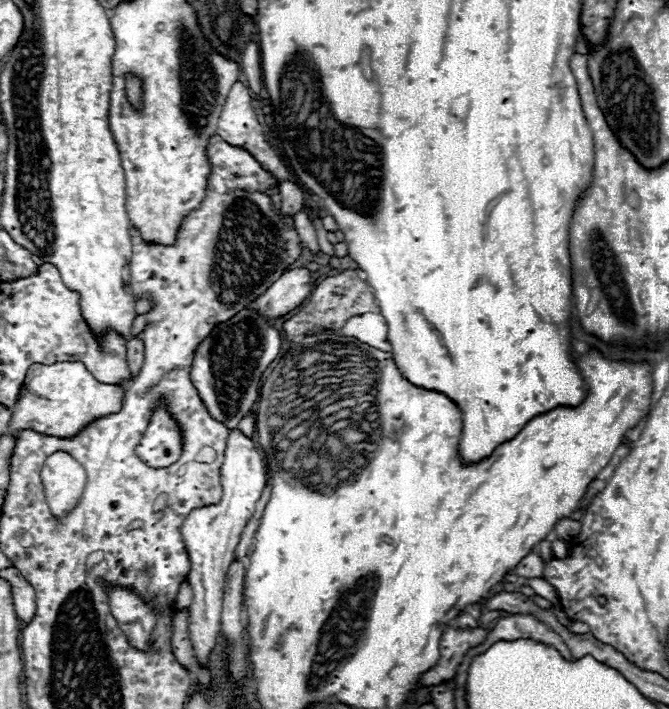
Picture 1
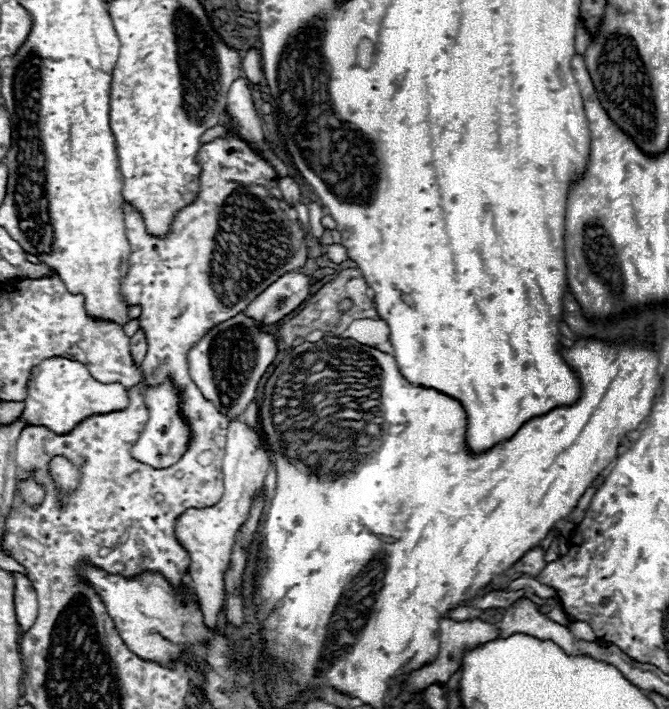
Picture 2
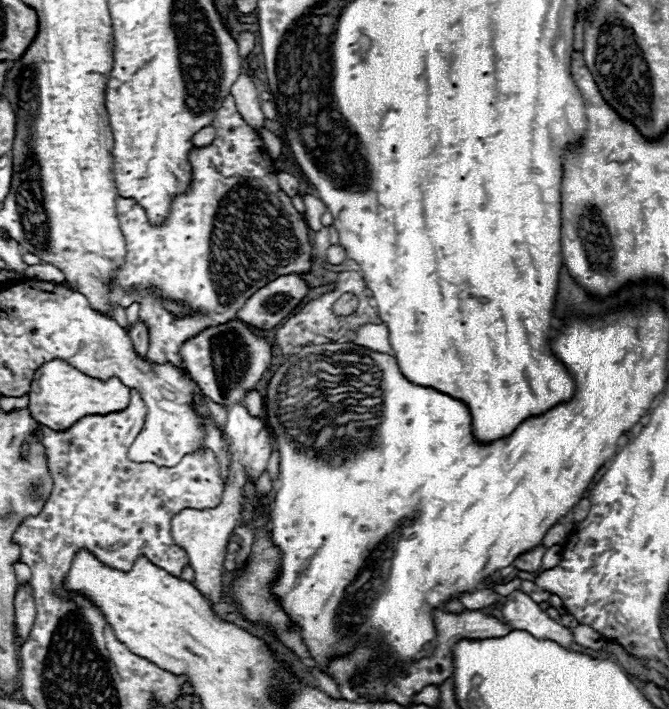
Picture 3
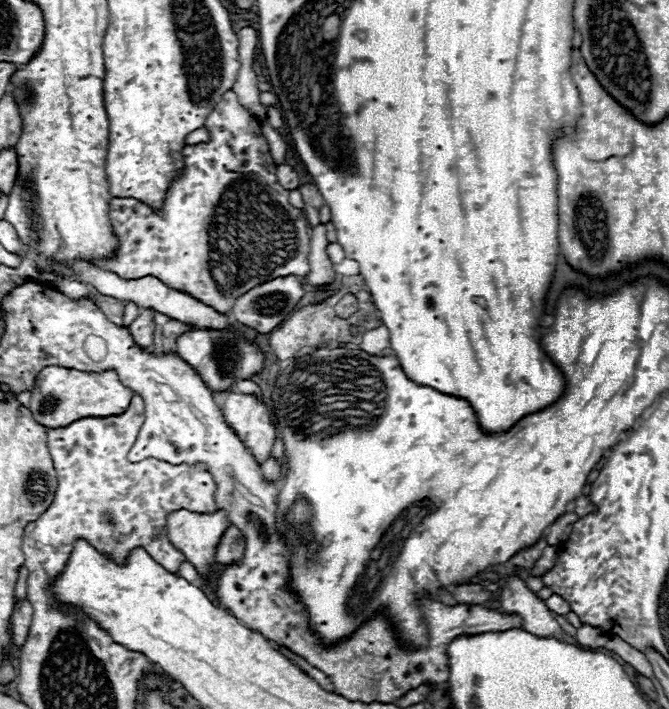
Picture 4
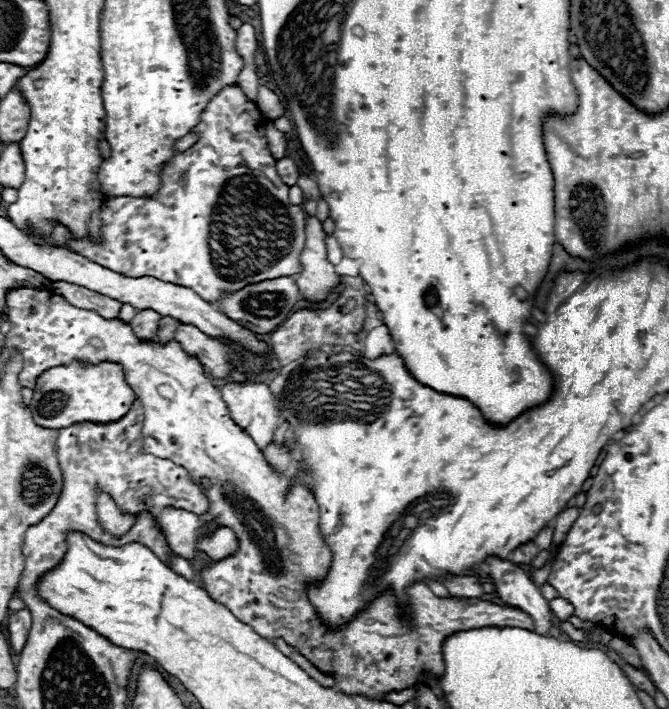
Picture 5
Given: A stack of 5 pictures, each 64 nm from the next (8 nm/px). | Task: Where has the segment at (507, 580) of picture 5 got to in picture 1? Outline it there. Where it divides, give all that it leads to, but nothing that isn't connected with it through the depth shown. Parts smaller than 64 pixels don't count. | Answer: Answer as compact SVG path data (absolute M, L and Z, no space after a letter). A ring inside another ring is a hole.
M510 614L510 616L502 618L502 620L498 620L498 624L494 626L494 630L490 630L490 634L488 634L488 638L486 638L484 644L472 648L472 650L466 654L466 658L464 658L462 666L460 666L460 672L466 672L472 656L488 650L494 642L498 642L498 640L518 640L518 638L532 638L532 640L536 640L536 642L550 644L550 646L554 646L566 660L572 660L572 652L568 650L566 642L564 642L550 626L546 626L544 622L540 622L540 620L538 620L536 616L532 616L532 614Z

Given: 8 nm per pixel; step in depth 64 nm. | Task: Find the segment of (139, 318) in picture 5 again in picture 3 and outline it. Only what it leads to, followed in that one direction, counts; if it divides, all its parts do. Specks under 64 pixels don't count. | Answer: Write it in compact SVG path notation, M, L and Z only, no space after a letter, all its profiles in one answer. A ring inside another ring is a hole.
M136 322L132 328L130 328L130 338L132 338L132 344L134 344L134 350L144 356L150 348L150 334L148 334L148 326L144 322Z

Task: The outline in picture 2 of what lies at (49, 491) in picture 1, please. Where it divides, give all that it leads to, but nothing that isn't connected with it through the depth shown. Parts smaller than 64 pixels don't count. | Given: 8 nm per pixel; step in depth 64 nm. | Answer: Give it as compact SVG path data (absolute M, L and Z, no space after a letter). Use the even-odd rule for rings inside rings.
M56 456L50 462L50 474L54 476L56 484L64 490L64 492L72 492L76 490L78 482L80 482L80 472L74 468L74 464L70 464L66 458Z

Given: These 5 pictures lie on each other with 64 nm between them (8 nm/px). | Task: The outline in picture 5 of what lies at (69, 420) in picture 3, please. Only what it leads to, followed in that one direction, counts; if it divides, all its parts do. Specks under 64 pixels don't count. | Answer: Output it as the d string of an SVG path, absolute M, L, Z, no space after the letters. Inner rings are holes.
M74 360L68 366L48 368L38 376L30 410L38 426L58 430L80 422L116 422L128 414L134 400L136 394L128 386L124 368L120 364L82 364Z

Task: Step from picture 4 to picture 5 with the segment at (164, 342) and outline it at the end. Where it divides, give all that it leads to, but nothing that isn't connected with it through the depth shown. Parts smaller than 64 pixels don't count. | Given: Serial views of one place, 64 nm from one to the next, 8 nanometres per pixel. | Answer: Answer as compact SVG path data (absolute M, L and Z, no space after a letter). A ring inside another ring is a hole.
M167 316L162 317L159 322L159 329L157 333L158 340L160 340L160 342L168 342L168 340L172 340L177 327L177 320L171 319Z

